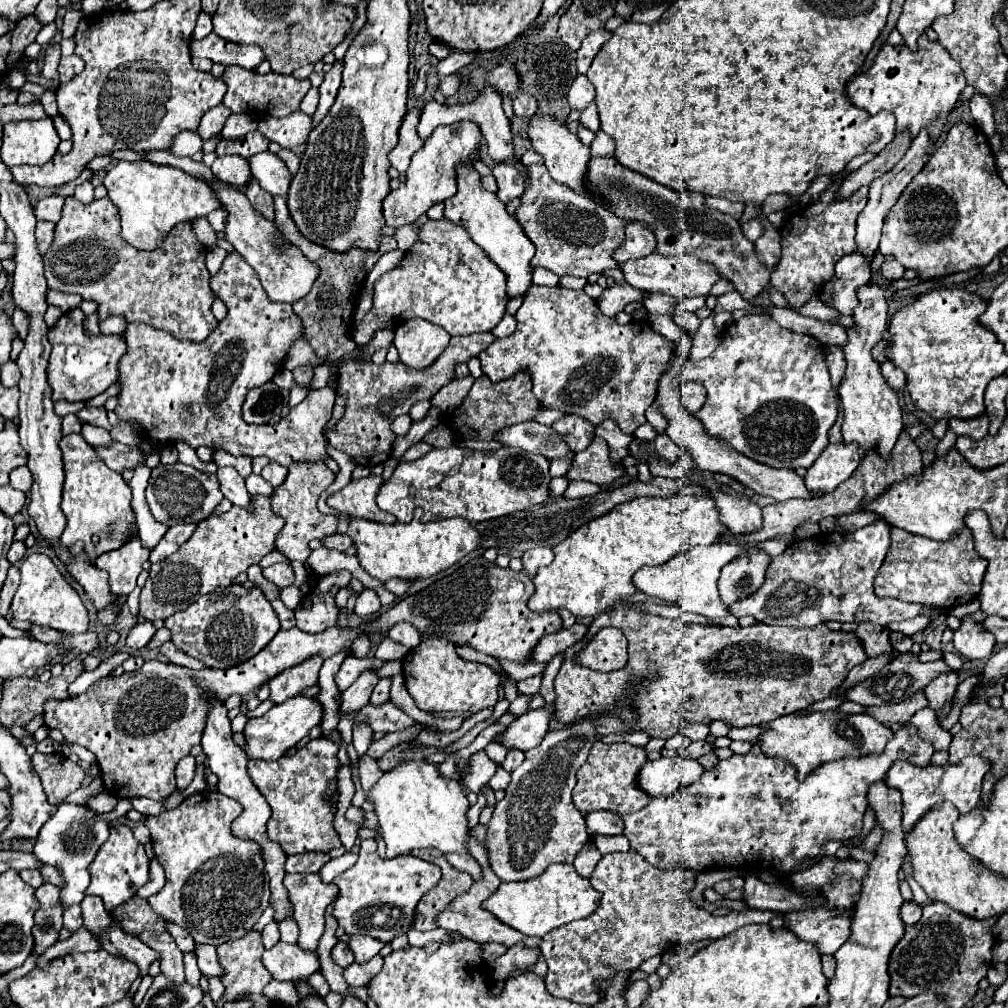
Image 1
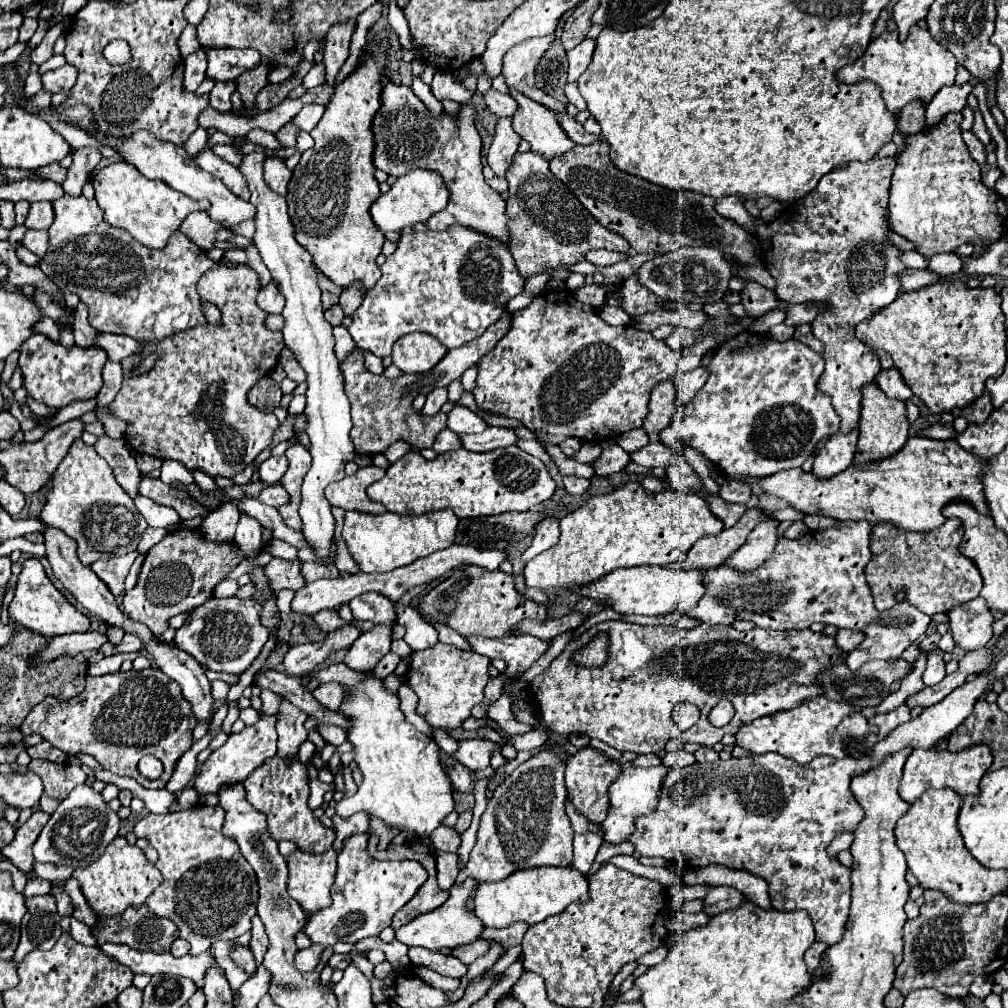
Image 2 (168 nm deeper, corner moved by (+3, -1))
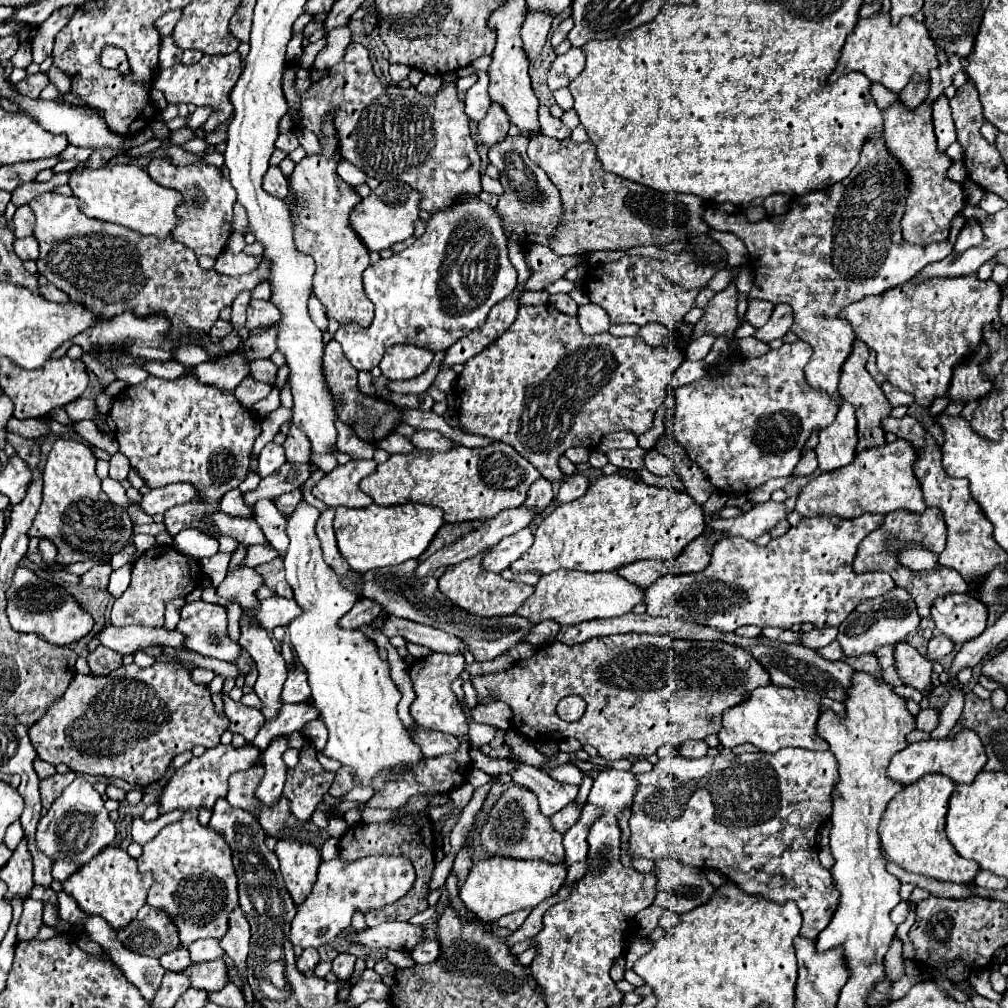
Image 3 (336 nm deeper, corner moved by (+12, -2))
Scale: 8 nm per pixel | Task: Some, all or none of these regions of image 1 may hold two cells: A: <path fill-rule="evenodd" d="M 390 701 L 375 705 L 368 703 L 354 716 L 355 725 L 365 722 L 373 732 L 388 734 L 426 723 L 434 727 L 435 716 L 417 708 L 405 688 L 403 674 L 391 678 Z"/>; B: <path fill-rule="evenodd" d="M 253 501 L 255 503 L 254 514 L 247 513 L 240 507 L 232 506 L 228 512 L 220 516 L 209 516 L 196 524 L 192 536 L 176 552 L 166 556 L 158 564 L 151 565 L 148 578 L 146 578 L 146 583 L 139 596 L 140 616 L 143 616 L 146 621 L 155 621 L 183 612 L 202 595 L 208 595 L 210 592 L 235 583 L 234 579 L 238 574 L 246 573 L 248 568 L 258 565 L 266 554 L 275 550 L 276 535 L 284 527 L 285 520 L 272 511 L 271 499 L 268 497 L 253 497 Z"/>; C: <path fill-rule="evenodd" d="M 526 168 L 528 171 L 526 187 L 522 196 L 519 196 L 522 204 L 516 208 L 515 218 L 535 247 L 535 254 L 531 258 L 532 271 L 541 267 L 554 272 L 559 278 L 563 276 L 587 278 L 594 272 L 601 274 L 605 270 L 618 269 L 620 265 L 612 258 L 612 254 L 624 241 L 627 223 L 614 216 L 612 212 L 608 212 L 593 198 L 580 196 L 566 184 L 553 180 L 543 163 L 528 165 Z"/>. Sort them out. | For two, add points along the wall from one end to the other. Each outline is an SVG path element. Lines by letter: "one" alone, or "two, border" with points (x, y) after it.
A: two, border (390, 701), (406, 712), (421, 723)
B: one
C: one

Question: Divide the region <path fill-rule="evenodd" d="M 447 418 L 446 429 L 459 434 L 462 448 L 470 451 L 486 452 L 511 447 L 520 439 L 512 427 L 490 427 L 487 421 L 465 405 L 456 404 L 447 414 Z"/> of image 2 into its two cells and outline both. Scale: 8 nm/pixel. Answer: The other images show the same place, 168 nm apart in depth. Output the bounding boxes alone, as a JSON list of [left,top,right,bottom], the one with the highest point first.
[[447,404,488,434],[459,427,519,452]]

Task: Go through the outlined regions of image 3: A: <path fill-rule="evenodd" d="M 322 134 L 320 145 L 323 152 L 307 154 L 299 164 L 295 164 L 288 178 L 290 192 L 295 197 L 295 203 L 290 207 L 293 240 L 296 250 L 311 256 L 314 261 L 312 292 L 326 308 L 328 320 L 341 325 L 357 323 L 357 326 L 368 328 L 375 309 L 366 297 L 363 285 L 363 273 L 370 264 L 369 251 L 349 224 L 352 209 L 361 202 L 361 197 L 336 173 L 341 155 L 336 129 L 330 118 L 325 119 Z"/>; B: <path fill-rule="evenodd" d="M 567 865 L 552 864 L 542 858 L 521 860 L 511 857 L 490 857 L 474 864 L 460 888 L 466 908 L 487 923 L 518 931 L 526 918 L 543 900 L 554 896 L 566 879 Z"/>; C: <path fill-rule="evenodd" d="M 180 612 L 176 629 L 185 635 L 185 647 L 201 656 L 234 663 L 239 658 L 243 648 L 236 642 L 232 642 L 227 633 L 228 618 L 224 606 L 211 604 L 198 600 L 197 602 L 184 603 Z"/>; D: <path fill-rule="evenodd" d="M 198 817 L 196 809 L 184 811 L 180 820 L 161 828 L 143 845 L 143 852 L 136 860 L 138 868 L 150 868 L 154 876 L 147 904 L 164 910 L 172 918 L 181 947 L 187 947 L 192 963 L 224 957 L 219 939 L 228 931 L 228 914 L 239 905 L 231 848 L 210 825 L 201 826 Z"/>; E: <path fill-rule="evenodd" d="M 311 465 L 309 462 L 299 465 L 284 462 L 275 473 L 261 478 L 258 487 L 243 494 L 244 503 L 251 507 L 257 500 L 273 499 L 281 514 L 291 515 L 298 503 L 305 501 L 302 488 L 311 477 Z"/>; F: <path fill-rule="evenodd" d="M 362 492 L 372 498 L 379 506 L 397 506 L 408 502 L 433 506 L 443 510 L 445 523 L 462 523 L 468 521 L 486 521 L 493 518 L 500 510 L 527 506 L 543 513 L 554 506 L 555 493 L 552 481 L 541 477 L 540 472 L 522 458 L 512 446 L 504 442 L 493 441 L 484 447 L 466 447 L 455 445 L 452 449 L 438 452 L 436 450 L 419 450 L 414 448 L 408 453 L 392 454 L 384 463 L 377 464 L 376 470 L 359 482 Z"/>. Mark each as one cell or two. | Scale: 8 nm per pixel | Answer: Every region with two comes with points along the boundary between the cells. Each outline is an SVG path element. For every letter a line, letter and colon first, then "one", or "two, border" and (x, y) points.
A: one
B: two, border (531, 909), (523, 908), (515, 912), (505, 913), (494, 922)
C: one
D: two, border (218, 939), (215, 937), (196, 939), (187, 947)
E: two, border (301, 489), (297, 488), (282, 493), (273, 499)
F: two, border (541, 477), (529, 487), (523, 504)

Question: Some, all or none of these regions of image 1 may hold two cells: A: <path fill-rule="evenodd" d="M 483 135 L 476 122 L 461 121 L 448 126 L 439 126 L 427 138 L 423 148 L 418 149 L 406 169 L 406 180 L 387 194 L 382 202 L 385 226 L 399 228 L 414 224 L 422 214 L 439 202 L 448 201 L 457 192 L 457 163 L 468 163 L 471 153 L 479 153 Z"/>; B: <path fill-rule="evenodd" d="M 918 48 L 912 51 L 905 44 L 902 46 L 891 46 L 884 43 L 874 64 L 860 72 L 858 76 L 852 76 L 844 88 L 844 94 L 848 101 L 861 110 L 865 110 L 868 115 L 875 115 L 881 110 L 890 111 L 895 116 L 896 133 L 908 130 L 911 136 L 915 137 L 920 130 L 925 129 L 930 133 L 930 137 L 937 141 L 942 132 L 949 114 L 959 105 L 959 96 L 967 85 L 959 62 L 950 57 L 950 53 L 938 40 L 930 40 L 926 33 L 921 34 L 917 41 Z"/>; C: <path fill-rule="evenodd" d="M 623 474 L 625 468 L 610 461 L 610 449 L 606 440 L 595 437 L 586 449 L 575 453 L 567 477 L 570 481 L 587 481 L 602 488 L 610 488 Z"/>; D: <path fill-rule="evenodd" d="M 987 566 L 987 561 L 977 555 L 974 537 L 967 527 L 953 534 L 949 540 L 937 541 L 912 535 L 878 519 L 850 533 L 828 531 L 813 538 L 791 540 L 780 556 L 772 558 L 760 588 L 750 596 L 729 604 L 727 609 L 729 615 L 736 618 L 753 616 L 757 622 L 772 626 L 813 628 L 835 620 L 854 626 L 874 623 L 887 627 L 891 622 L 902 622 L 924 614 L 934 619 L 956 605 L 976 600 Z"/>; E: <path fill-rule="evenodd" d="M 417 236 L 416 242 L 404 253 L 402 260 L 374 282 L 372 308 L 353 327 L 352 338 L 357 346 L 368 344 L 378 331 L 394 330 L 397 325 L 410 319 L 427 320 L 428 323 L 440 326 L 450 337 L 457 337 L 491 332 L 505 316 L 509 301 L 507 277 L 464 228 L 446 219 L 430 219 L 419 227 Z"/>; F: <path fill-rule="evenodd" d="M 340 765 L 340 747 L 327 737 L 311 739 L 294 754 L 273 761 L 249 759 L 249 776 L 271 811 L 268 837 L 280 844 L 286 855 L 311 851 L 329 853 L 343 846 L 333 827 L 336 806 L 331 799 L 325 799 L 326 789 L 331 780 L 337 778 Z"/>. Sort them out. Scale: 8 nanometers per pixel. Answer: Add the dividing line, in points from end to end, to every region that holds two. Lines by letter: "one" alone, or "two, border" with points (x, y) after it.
A: one
B: one
C: one
D: two, border (891, 527), (889, 547), (872, 583), (873, 593), (878, 597), (940, 607), (944, 611)
E: one
F: one

